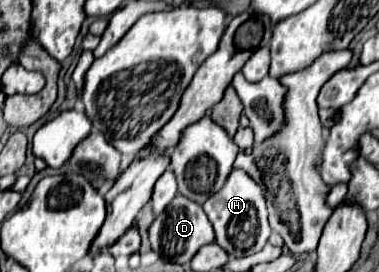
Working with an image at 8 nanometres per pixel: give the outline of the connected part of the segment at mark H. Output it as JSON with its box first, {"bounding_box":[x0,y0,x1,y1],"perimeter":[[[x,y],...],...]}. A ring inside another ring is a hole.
{"bounding_box":[204,168,270,256],"perimeter":[[[234,168],[230,176],[226,178],[226,184],[218,190],[218,194],[210,196],[204,204],[204,212],[210,216],[210,222],[216,232],[216,242],[230,254],[230,256],[246,256],[260,252],[270,236],[270,224],[268,224],[268,212],[266,212],[266,198],[262,196],[262,190],[254,180]]]}

